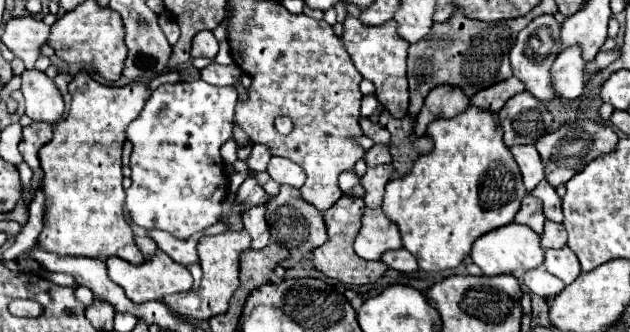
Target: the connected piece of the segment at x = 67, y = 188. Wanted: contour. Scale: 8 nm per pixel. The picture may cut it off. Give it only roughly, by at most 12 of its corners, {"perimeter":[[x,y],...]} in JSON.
{"perimeter":[[80,70],[38,152],[42,248],[144,256],[124,218],[122,146],[150,98]]}

